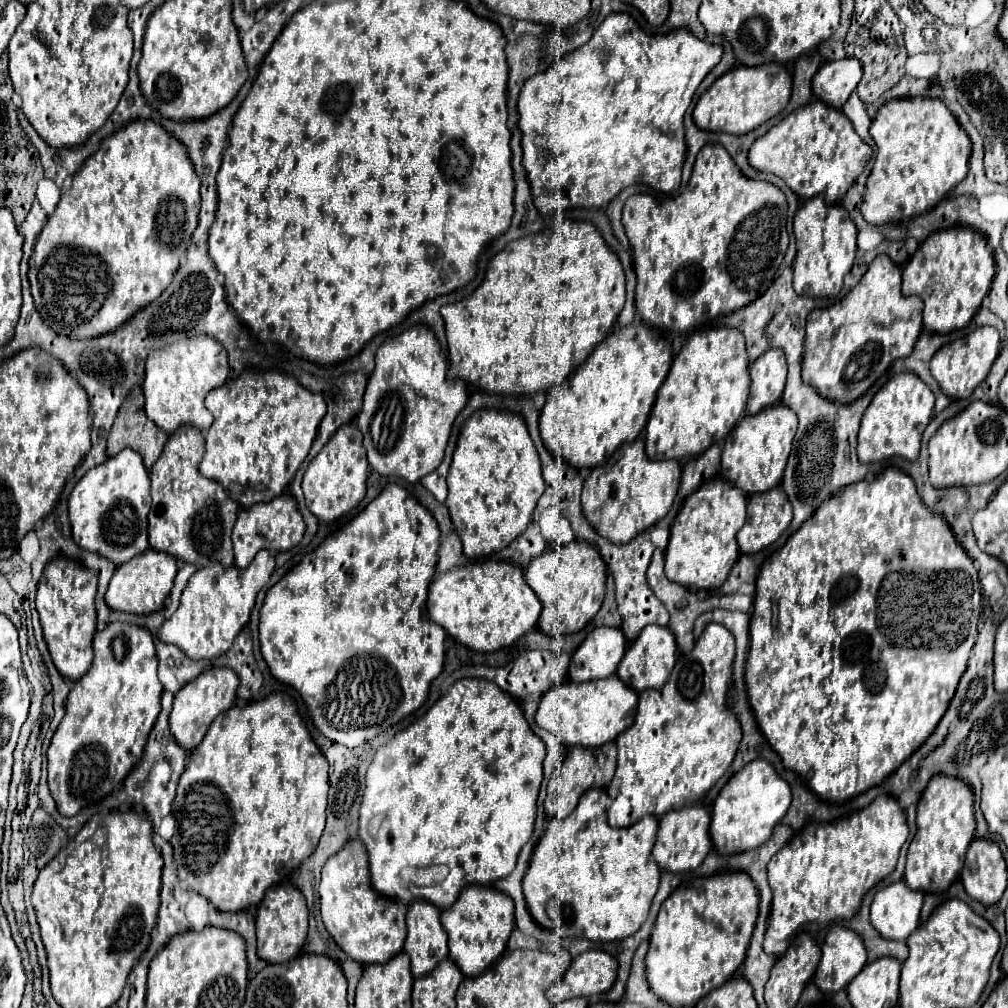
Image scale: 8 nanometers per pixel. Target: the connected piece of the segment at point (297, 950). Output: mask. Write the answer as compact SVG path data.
M289 882L271 886L257 910L257 954L269 964L289 962L301 954L303 942L307 938L307 904L303 894Z

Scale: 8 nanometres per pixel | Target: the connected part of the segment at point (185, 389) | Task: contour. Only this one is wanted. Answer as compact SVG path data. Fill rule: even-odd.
M191 336L183 338L159 352L151 352L147 358L143 394L145 394L145 414L165 432L175 432L177 428L189 424L205 432L213 416L205 408L203 400L209 390L223 386L229 378L227 352L211 336Z

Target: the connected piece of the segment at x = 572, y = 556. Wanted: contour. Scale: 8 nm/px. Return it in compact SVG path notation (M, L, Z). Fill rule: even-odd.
M573 540L567 546L559 546L557 550L545 552L531 560L525 572L525 580L543 604L537 624L539 630L547 636L567 636L583 630L599 612L605 596L607 566L595 546L589 542Z

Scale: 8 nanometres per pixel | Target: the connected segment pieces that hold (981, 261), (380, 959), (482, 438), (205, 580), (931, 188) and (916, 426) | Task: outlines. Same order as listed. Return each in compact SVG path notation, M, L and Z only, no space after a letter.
M957 226L933 232L925 242L921 242L919 250L903 268L903 294L919 296L925 302L925 328L937 334L947 334L971 322L981 306L981 300L989 292L993 276L995 260L987 240L971 228Z
M361 840L347 842L343 850L331 856L323 866L319 880L319 908L327 932L333 936L337 946L355 962L363 966L383 964L403 950L407 936L407 906L403 902L383 898L371 888L367 852Z
M477 410L461 428L447 475L445 504L467 558L481 558L509 546L531 522L545 484L539 454L519 414Z
M259 550L249 568L239 572L239 576L235 566L223 568L221 564L209 564L197 570L181 596L179 610L167 622L163 622L159 630L159 634L163 634L161 638L183 648L183 652L195 660L223 656L231 648L239 630L249 622L251 608L255 606L255 596L269 582L273 568L275 560L271 552Z
M939 98L887 100L879 106L869 132L879 152L865 184L861 214L871 224L923 214L967 176L971 140Z
M911 372L895 374L873 396L869 408L863 414L861 430L859 430L859 446L857 446L859 462L871 464L891 456L915 460L921 448L921 436L933 418L933 404L935 404L935 396L919 376Z

